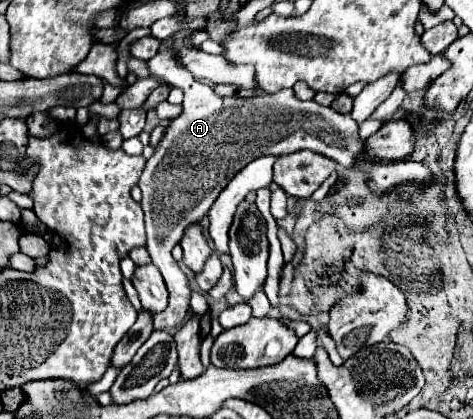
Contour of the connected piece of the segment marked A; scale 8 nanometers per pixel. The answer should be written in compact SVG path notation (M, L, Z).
M176 36L162 40L160 52L144 62L148 72L176 86L184 92L184 112L170 122L156 152L146 160L140 176L142 210L146 216L146 250L152 264L160 270L168 288L168 306L160 314L154 314L154 330L174 328L186 320L190 310L190 286L186 274L172 258L174 244L180 242L184 228L202 220L210 206L218 198L220 190L230 178L242 170L250 160L266 154L282 156L298 150L312 150L336 160L340 166L352 170L366 170L366 184L372 194L388 194L396 186L412 184L416 188L430 186L436 178L422 162L412 160L366 160L366 140L358 136L358 122L350 114L336 112L330 106L320 106L314 100L302 102L294 96L294 90L282 90L276 94L258 94L252 98L222 98L216 96L208 84L198 82L192 72L176 56Z

